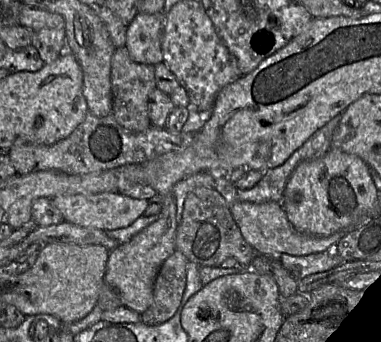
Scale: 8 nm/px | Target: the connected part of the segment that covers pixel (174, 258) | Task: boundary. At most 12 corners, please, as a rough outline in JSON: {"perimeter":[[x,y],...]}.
{"perimeter":[[175,250],[161,265],[141,322],[158,325],[177,311],[188,260]]}

